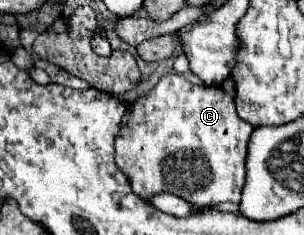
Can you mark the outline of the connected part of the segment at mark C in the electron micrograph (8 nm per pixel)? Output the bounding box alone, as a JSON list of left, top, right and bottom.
[115,74,255,208]

